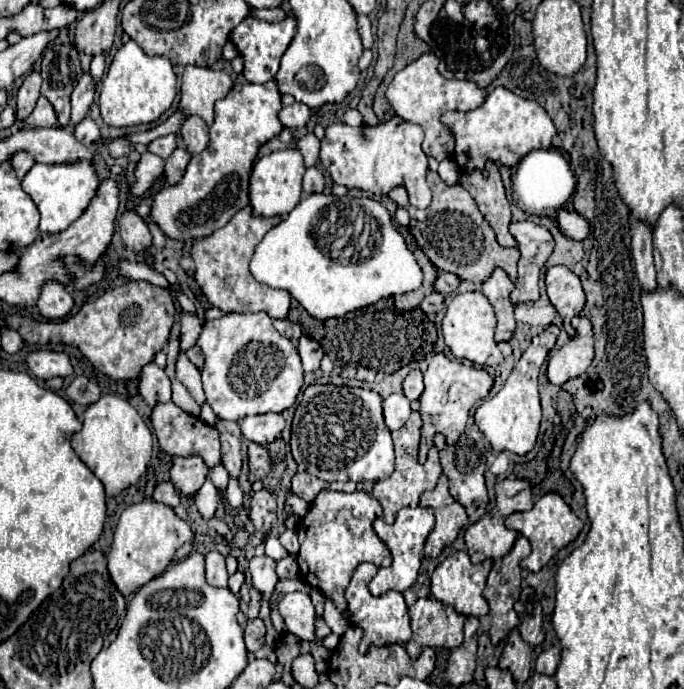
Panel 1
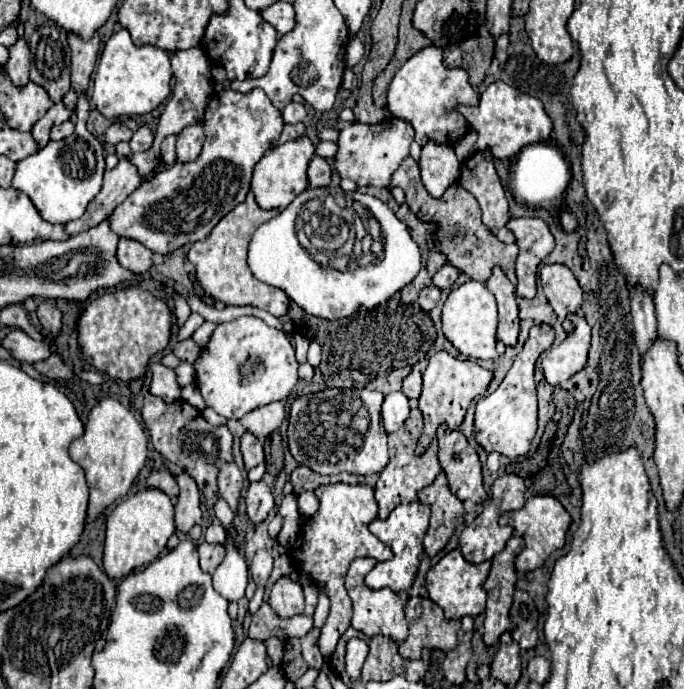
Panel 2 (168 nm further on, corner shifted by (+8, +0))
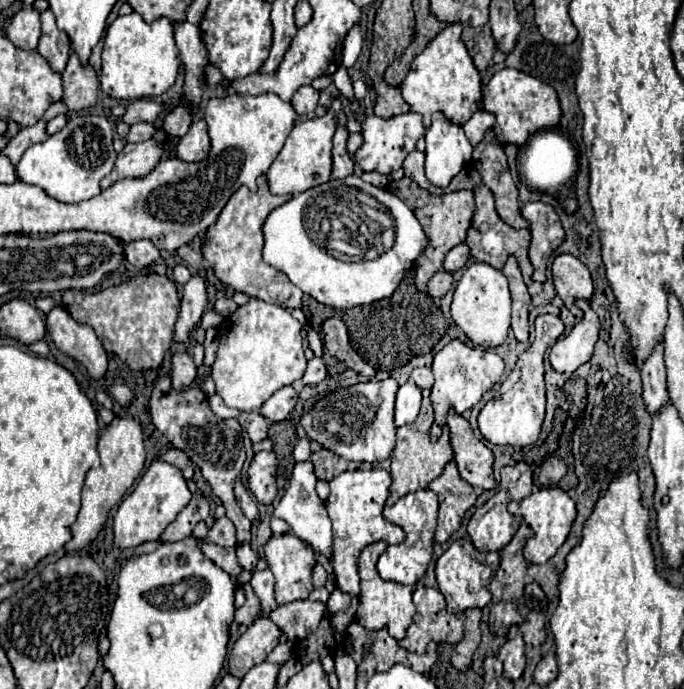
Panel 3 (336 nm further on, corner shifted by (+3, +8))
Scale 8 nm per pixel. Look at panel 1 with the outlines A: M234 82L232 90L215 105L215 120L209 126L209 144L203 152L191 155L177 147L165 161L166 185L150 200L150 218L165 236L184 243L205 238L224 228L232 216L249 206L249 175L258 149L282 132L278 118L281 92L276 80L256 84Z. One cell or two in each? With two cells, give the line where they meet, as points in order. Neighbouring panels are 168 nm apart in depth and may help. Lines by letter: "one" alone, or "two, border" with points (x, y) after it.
A: two, border (191, 155), (180, 179), (175, 184), (166, 185)

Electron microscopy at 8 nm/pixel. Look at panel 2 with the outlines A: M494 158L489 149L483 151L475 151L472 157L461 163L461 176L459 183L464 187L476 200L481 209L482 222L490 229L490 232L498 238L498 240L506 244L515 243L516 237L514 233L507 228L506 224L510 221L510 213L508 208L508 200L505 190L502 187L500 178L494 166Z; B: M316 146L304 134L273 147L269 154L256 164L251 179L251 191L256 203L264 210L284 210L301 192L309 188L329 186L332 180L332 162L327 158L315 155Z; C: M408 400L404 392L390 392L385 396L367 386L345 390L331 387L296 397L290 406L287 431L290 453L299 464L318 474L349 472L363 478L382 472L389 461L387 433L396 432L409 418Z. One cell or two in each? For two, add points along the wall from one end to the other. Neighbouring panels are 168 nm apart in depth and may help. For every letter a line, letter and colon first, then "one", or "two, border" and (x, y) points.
A: one
B: two, border (315, 155), (311, 158), (306, 171), (309, 187)
C: two, border (385, 396), (380, 406), (380, 415), (386, 433)

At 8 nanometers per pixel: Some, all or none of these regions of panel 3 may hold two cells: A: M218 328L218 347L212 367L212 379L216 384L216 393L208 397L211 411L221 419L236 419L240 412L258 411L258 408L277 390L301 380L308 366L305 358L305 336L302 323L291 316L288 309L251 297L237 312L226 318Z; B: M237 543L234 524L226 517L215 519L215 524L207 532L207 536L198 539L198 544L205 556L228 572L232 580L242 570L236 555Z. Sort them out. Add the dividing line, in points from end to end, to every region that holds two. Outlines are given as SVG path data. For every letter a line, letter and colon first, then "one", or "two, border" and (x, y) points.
A: two, border (216, 393), (227, 405), (240, 411)
B: two, border (202, 539), (208, 543), (235, 547)

